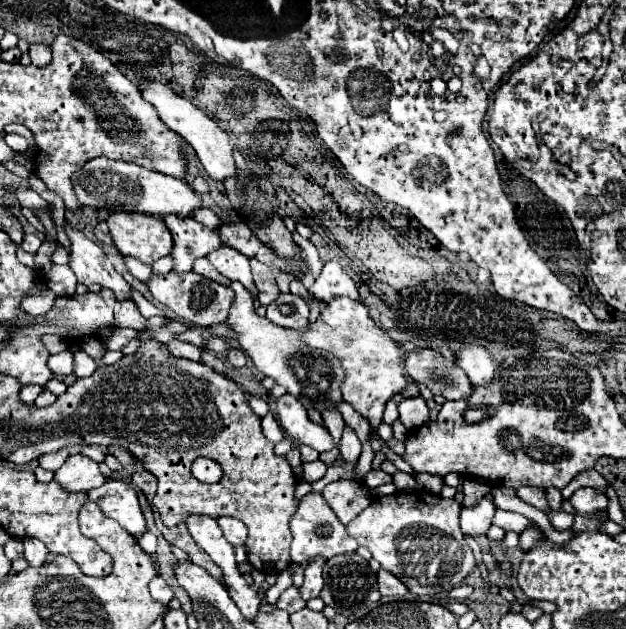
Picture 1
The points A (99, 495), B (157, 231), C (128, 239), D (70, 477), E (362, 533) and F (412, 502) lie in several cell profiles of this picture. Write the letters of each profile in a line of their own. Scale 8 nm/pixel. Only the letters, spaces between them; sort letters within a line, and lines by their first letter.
A
B C
D
E F

